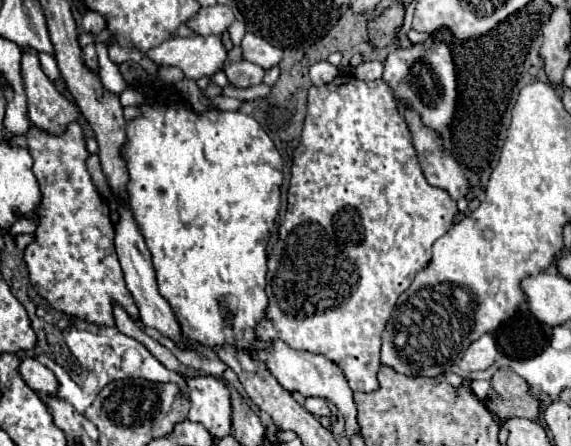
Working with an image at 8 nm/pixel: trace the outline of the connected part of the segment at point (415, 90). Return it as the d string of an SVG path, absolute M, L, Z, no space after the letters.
M421 42L411 48L395 50L385 60L383 82L393 90L395 102L421 116L421 122L437 134L451 126L457 110L457 70L451 50L445 42Z

